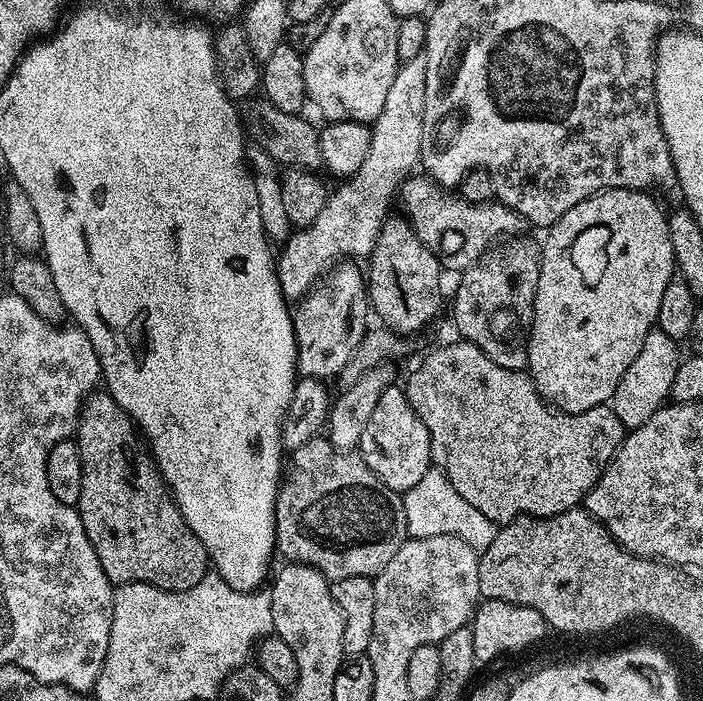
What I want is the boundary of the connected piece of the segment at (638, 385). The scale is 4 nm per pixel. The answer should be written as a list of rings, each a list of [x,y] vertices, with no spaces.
[[[655,327],[650,334],[646,334],[646,342],[642,342],[642,350],[638,350],[638,358],[622,374],[622,382],[618,382],[618,390],[614,390],[610,407],[614,414],[623,422],[625,429],[635,430],[641,428],[659,408],[664,407],[672,395],[674,374],[678,374],[678,366],[682,359],[681,345],[670,338],[662,329]]]

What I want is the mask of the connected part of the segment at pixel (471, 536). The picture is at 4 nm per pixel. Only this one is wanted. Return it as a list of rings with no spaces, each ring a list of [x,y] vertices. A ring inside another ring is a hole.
[[[435,466],[429,468],[426,474],[422,474],[422,479],[414,486],[410,486],[408,492],[403,493],[403,498],[406,530],[411,539],[434,538],[438,534],[450,534],[462,538],[462,542],[470,545],[477,554],[487,550],[490,542],[494,542],[498,525],[490,518],[486,518],[486,514],[474,510],[474,506],[470,506],[470,502],[466,502],[466,498],[462,498],[462,494],[458,494],[454,486],[450,486],[446,474]]]

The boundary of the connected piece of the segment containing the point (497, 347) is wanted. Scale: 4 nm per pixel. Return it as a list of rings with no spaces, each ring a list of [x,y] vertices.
[[[512,238],[484,253],[473,268],[466,269],[459,277],[456,297],[452,300],[452,320],[463,339],[468,340],[482,354],[486,354],[498,366],[523,369],[528,363],[528,338],[532,331],[534,298],[540,277],[541,245],[525,238]]]

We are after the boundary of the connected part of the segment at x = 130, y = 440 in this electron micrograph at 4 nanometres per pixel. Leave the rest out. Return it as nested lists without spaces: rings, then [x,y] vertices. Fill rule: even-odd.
[[[101,394],[94,400],[91,401],[92,409],[90,404],[74,433],[82,458],[82,494],[78,511],[82,526],[94,546],[94,554],[98,554],[98,562],[102,562],[106,578],[113,586],[153,584],[167,592],[181,592],[198,586],[198,582],[202,582],[202,578],[210,572],[208,551],[182,518],[180,508],[173,500],[149,449],[139,435],[132,436],[134,425],[126,410],[122,410],[122,406],[115,404],[107,394]]]

